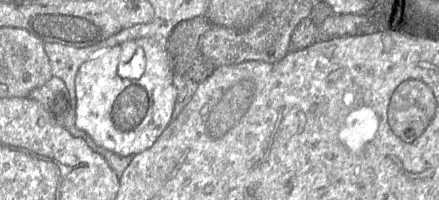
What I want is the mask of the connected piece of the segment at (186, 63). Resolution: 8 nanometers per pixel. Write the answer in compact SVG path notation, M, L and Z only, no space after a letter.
M198 16L175 26L166 42L174 74L180 74L197 84L212 74L215 67L200 48L200 39L211 25L207 16Z

